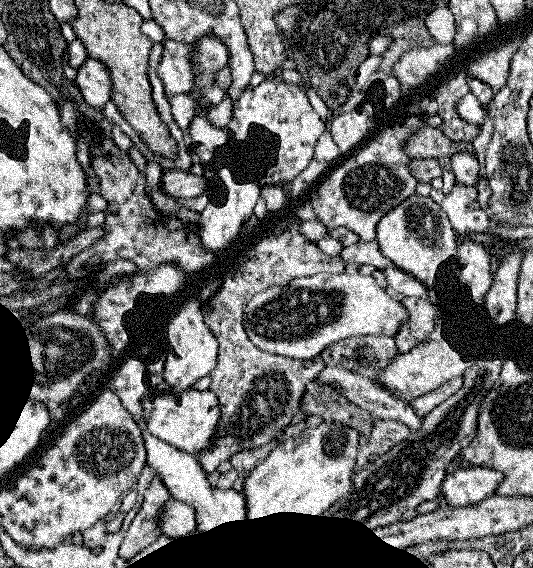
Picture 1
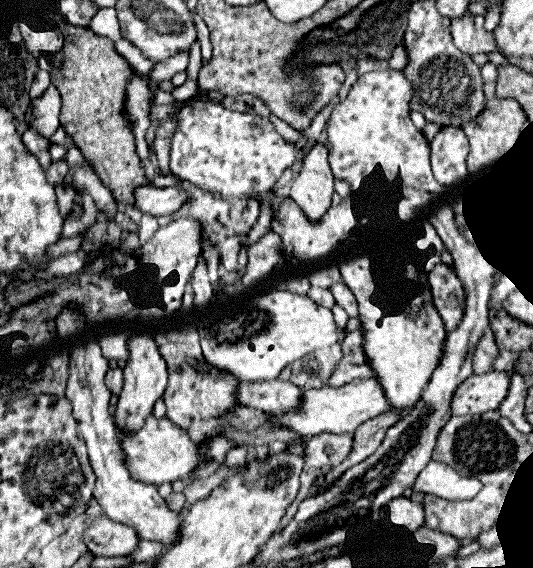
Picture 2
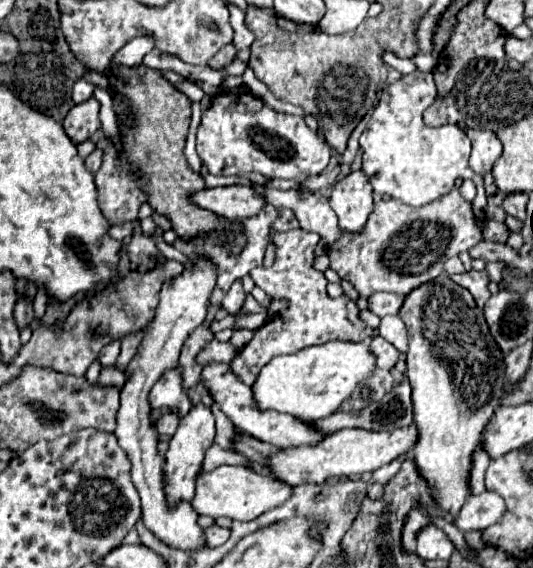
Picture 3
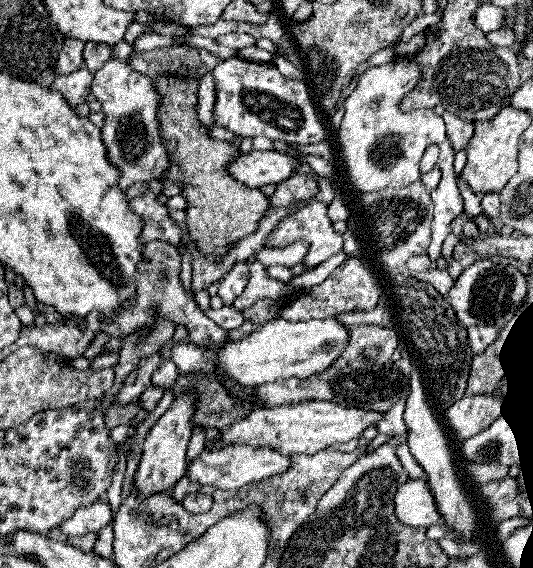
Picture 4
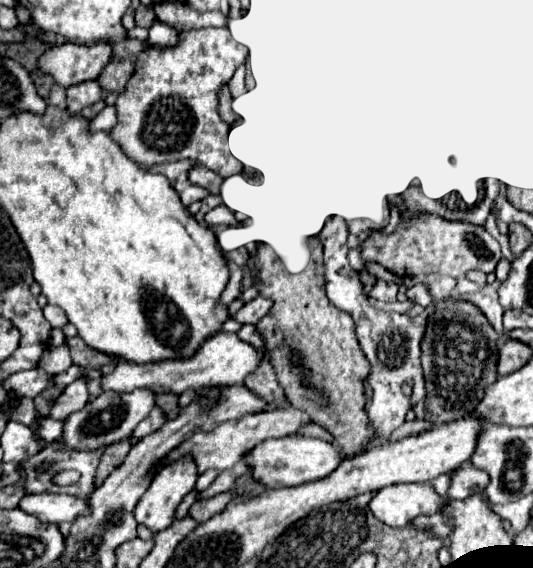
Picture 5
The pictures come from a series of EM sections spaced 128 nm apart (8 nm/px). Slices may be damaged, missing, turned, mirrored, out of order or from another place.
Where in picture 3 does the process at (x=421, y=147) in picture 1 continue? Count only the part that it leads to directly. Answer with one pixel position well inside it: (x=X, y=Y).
(x=493, y=232)

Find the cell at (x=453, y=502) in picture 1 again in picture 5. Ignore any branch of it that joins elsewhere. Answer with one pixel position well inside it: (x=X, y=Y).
(x=398, y=504)

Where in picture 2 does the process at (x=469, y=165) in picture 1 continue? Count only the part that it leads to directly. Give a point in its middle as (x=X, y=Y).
(x=351, y=511)

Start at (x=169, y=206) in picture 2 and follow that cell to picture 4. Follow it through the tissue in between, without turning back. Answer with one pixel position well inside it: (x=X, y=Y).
(x=255, y=169)

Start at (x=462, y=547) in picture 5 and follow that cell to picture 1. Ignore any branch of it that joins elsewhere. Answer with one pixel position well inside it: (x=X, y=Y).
(x=418, y=238)

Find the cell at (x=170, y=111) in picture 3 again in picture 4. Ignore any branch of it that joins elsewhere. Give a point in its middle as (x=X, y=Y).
(x=222, y=213)

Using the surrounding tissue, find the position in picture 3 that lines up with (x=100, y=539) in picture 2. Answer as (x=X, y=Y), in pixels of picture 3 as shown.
(x=147, y=564)

